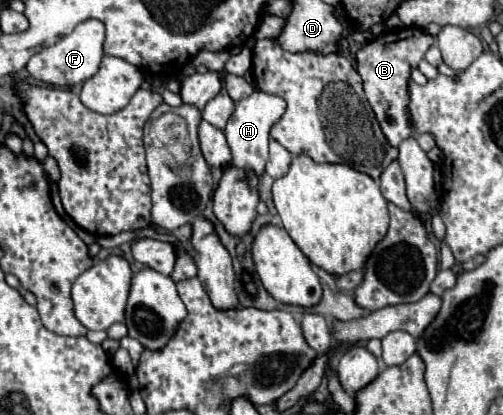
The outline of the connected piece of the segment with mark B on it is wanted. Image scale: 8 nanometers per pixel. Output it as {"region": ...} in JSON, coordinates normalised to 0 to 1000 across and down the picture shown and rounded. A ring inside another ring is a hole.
{"region":[[[805,65],[793,75],[773,75],[765,84],[753,84],[726,104],[710,133],[710,171],[722,190],[722,214],[734,253],[746,267],[746,282],[773,335],[777,349],[793,349],[801,335],[813,335],[825,325],[825,301],[813,267],[813,190],[817,171],[829,166],[837,142],[845,137],[849,118],[861,108],[865,89],[857,89],[837,65]]]}

